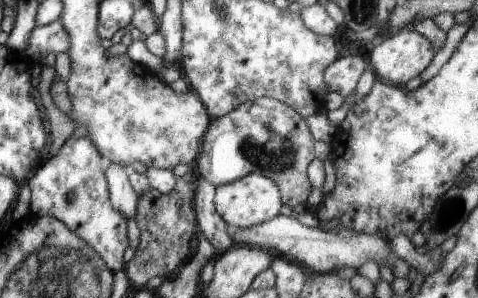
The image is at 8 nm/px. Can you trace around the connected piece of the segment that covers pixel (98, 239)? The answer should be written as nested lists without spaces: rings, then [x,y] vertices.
[[[68,137],[58,152],[46,158],[27,181],[31,188],[30,215],[48,215],[65,222],[100,254],[112,272],[125,268],[123,256],[129,246],[127,220],[111,205],[105,162],[90,137]]]

